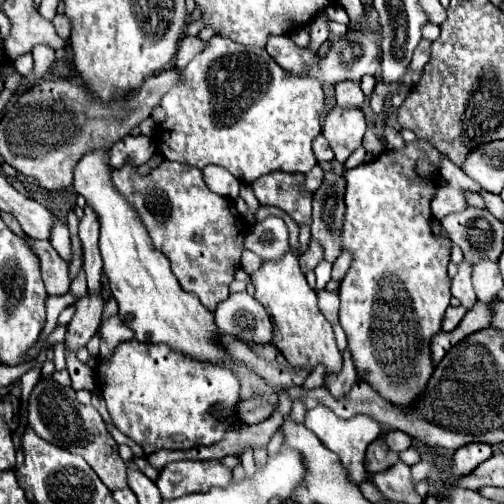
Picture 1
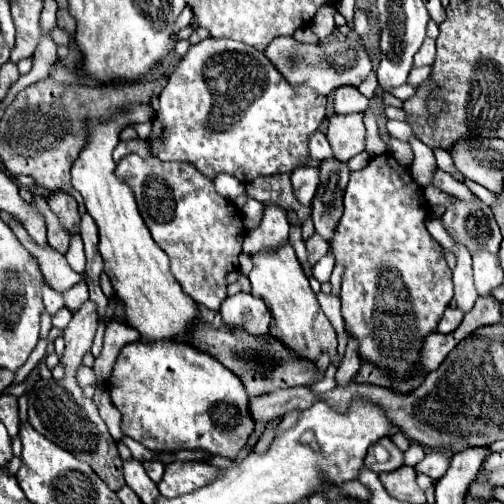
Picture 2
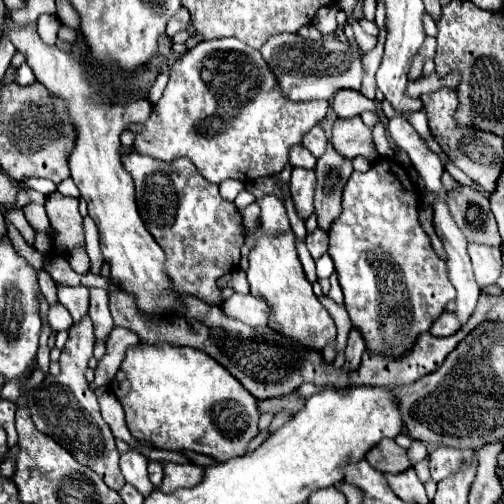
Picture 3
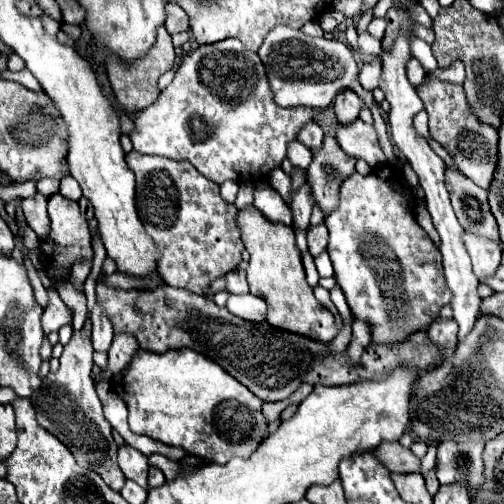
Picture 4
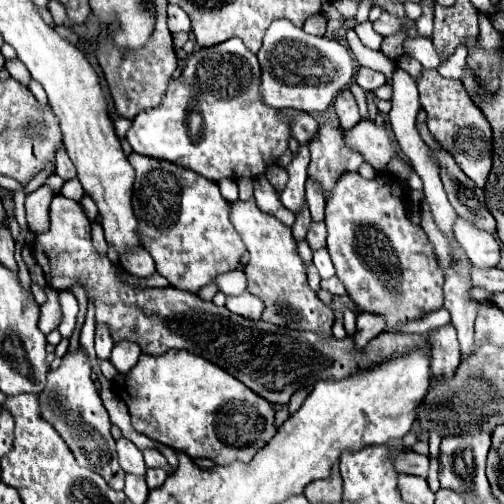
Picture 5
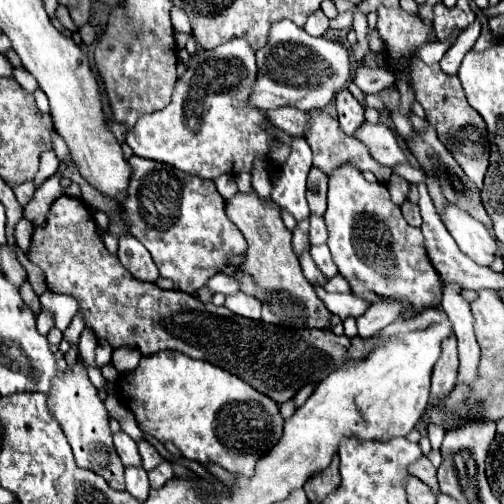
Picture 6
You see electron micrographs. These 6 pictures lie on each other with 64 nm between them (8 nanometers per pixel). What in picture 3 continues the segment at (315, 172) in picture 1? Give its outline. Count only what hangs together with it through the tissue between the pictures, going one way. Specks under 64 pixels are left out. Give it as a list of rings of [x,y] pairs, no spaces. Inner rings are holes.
[[[306,168],[292,170],[290,194],[292,194],[292,200],[294,200],[300,220],[308,220],[308,216],[314,212],[314,204],[312,204],[314,184],[316,184],[316,176],[312,170],[306,170]]]

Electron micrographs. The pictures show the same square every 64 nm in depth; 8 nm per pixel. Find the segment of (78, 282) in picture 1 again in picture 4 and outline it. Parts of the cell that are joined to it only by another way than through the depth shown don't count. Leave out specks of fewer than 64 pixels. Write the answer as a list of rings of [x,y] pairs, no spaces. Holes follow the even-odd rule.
[[[60,284],[56,286],[60,298],[66,302],[66,306],[70,306],[74,310],[74,332],[80,332],[82,326],[84,326],[84,320],[86,320],[86,296],[84,292],[78,292],[72,284]]]

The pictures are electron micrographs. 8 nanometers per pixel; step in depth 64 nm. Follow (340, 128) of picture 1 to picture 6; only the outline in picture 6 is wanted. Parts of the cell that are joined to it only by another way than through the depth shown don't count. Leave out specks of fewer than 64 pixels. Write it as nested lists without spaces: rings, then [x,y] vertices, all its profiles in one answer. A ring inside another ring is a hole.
[[[364,122],[360,126],[360,130],[356,132],[356,138],[368,146],[374,160],[378,160],[380,164],[384,164],[388,168],[408,162],[404,150],[400,148],[400,144],[396,140],[396,134],[386,124]]]

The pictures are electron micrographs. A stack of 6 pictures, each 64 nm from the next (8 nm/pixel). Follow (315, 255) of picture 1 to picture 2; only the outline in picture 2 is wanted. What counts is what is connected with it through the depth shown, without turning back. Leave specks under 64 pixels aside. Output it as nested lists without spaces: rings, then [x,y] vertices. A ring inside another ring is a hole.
[[[312,234],[306,240],[306,248],[308,248],[308,260],[310,260],[310,264],[316,264],[322,256],[328,254],[328,242],[322,236],[318,236],[318,234]]]

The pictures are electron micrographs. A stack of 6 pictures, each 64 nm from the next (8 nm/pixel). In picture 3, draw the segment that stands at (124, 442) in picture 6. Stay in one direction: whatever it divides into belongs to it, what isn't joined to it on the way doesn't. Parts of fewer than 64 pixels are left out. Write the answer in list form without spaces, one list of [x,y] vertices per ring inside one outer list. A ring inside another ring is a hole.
[[[136,450],[120,454],[120,470],[122,470],[126,482],[136,486],[144,496],[148,496],[154,490],[152,482],[148,480],[146,466],[148,466],[148,458]]]

